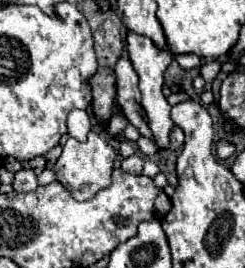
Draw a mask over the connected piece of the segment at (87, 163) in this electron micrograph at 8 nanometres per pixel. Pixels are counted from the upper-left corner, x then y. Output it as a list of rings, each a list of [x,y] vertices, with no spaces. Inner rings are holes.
[[[89,132],[85,142],[77,142],[75,138],[67,140],[53,170],[57,180],[71,192],[75,200],[91,200],[99,190],[111,186],[113,160],[115,160],[115,150],[95,132]]]

